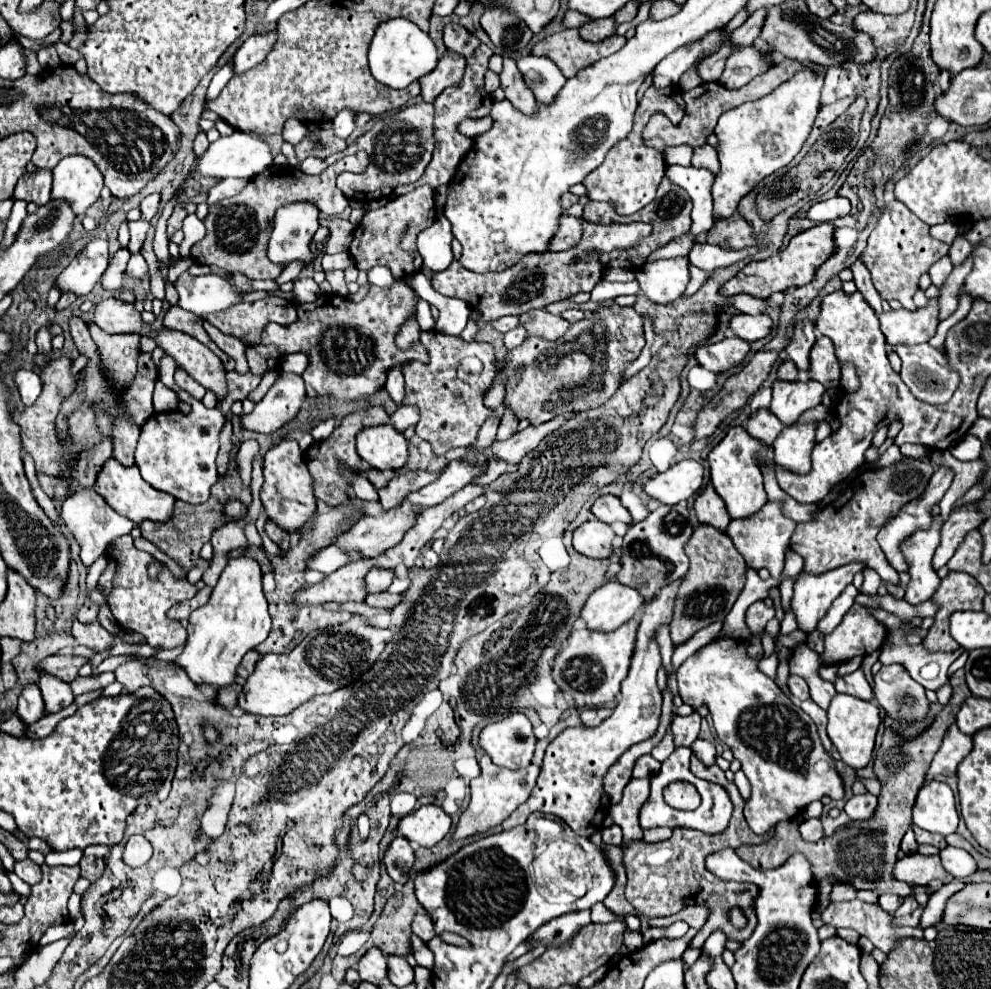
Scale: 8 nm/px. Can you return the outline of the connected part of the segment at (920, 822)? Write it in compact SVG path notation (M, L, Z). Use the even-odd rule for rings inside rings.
M931 781L921 787L915 807L913 807L913 823L929 833L949 835L955 833L959 815L955 809L955 797L947 783Z

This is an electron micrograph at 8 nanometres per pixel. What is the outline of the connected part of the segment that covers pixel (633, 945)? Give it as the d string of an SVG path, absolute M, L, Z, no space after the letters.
M625 927L623 939L625 939L625 947L627 947L629 951L637 951L637 949L645 947L645 941L643 941L643 935L641 935L641 931L631 931L629 927Z

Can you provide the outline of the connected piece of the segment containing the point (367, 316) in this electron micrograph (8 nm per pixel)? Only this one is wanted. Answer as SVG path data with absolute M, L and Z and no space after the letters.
M397 283L397 287L389 289L371 287L359 303L339 295L319 295L313 303L295 303L295 309L299 315L297 323L287 327L267 323L261 333L261 343L275 345L281 355L309 355L309 365L303 373L307 395L331 393L339 399L355 399L379 391L393 365L411 359L421 363L429 361L423 345L417 343L409 351L399 351L393 343L401 323L415 311L413 291L407 283Z

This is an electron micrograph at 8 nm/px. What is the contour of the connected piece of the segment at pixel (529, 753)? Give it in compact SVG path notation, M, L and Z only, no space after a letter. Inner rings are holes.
M515 711L509 717L489 723L479 733L479 747L499 767L521 769L531 763L535 751L535 735L531 721Z

